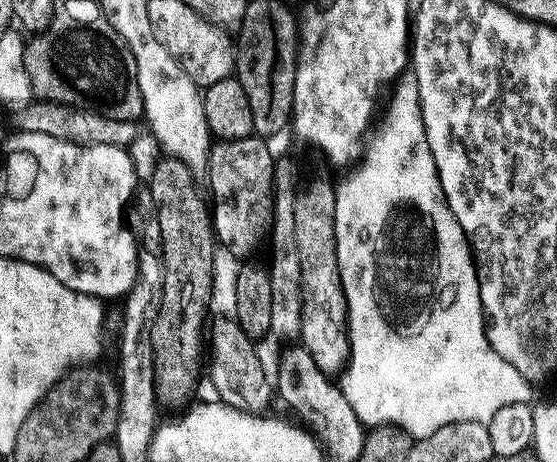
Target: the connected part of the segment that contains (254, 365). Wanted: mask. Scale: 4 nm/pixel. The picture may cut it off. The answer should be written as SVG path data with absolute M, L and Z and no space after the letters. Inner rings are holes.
M231 315L228 316L220 316L217 318L216 321L211 322L210 324L210 330L212 326L212 384L214 387L216 387L216 392L218 395L219 403L222 404L228 404L231 406L231 408L237 408L240 412L251 412L253 414L264 414L269 411L268 409L268 403L271 402L272 396L274 400L274 384L273 381L270 379L269 373L268 376L266 373L264 373L264 364L262 361L260 361L260 356L258 353L256 353L257 345L253 343L253 341L248 339L248 335L242 331L242 329L238 326L238 322L235 318L233 318Z

